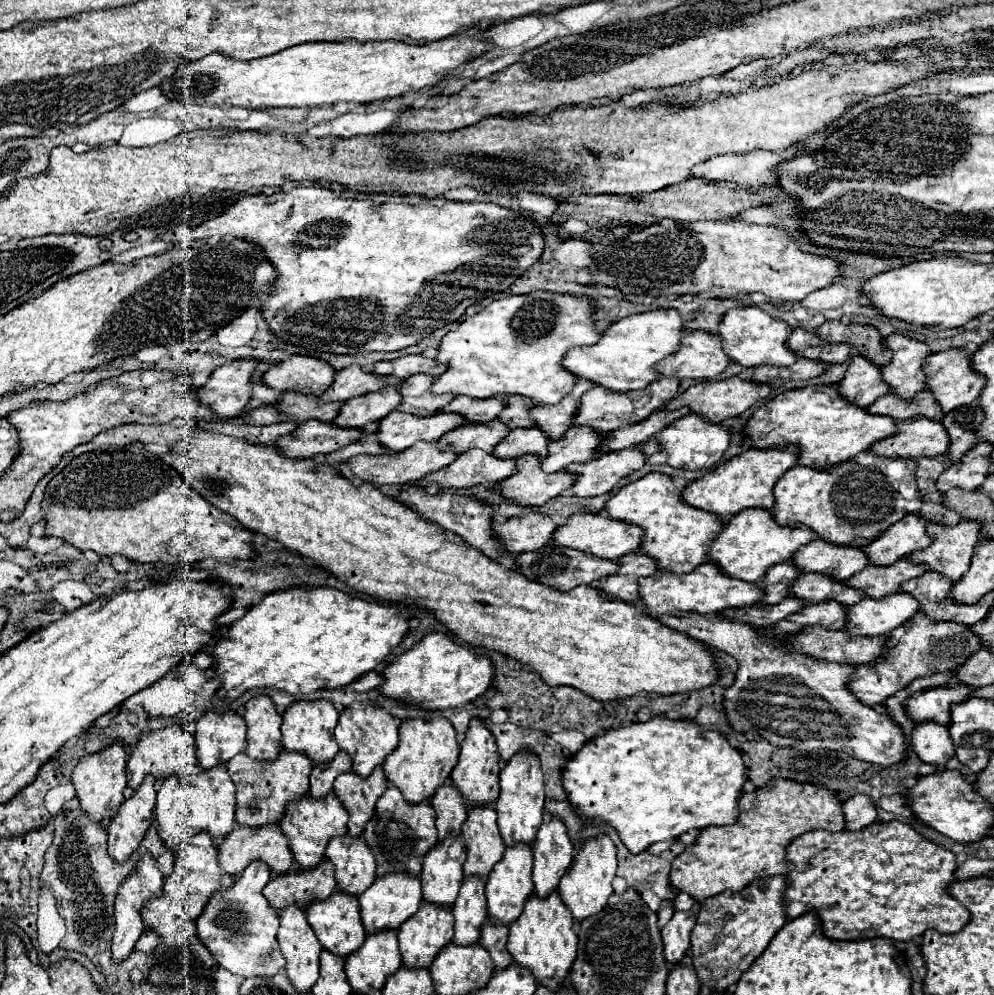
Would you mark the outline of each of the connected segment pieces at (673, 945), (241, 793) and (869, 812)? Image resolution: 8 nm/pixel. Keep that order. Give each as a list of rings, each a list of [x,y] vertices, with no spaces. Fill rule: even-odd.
[[[675,912],[673,918],[663,926],[663,954],[669,964],[683,960],[689,950],[689,934],[695,926],[695,916],[691,912]]]
[[[281,750],[279,758],[273,762],[255,762],[247,758],[247,754],[239,754],[227,762],[229,776],[237,786],[237,800],[235,800],[235,822],[247,828],[261,828],[269,824],[277,824],[283,814],[285,806],[293,800],[307,796],[309,788],[309,774],[311,774],[311,760],[307,756],[299,756],[299,752]]]
[[[853,796],[843,802],[843,814],[845,830],[861,830],[877,820],[877,808],[873,800],[867,800],[867,796]]]

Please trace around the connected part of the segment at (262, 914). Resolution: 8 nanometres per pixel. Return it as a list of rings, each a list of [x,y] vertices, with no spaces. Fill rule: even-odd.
[[[255,862],[247,866],[231,888],[215,892],[215,896],[209,900],[209,904],[197,920],[199,938],[211,950],[219,966],[231,974],[243,978],[271,978],[285,968],[283,954],[279,952],[279,944],[275,940],[279,916],[273,908],[269,908],[267,898],[263,896],[263,888],[269,880],[271,872],[267,872],[267,864]]]

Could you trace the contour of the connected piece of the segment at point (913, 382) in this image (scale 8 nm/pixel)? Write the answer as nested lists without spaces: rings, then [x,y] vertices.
[[[901,334],[887,336],[883,346],[893,352],[891,362],[881,368],[883,382],[889,384],[893,394],[911,400],[923,390],[923,360],[929,356],[929,346]]]

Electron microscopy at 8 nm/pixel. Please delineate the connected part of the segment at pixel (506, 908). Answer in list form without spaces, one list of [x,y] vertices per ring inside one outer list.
[[[517,844],[513,848],[505,850],[505,856],[499,864],[495,864],[493,872],[487,878],[485,896],[487,896],[487,916],[493,924],[513,924],[527,902],[527,896],[533,894],[533,880],[531,880],[531,868],[533,868],[533,852],[527,844]]]

